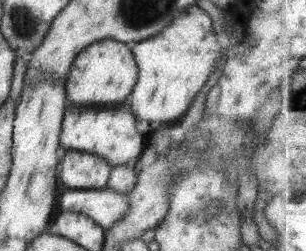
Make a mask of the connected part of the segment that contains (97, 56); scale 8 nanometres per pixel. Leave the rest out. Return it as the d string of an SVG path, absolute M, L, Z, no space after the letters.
M101 39L83 49L74 60L65 81L68 105L108 106L127 103L138 79L138 64L136 63L132 45L115 39Z

